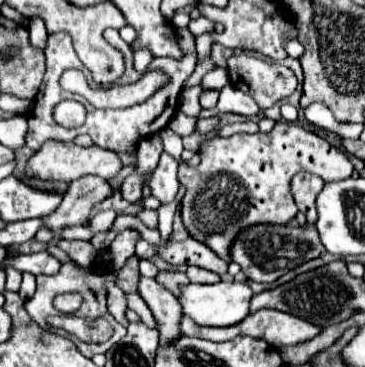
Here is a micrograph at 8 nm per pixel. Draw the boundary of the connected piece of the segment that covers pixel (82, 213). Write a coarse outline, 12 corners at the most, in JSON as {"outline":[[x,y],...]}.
{"outline":[[95,175],[69,183],[45,227],[83,225],[95,203],[117,187]]}

